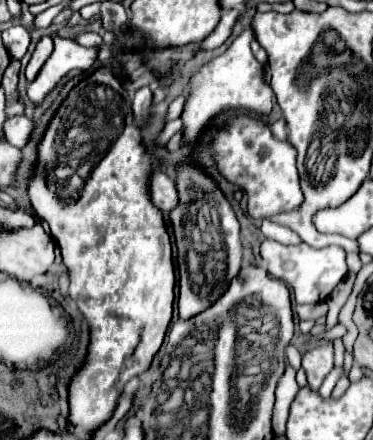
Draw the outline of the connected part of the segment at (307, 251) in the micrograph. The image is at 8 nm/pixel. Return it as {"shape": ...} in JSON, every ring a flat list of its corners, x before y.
{"shape":[[264,240,260,246,260,256,268,268,268,274,286,282,292,288,294,300,298,304,318,304,326,300,348,270,344,250,340,246,326,246,326,248,310,248,308,244,284,246,276,240]]}

